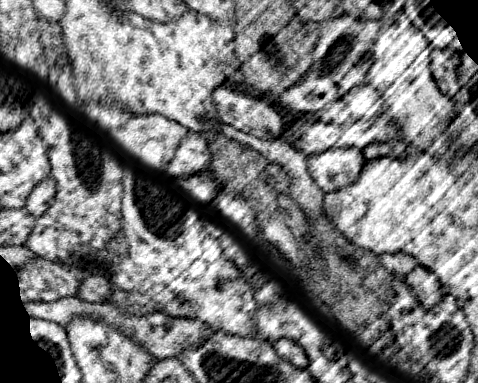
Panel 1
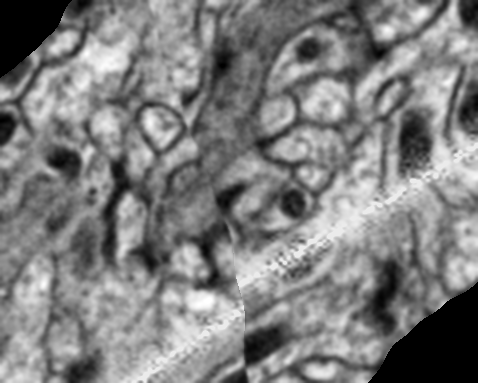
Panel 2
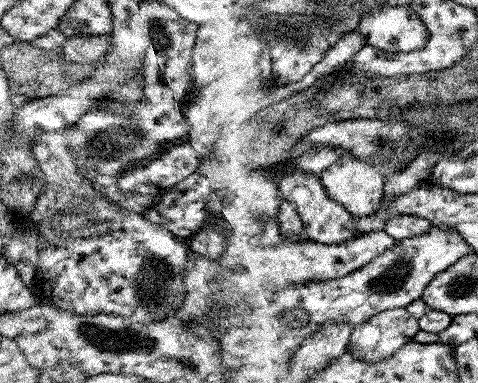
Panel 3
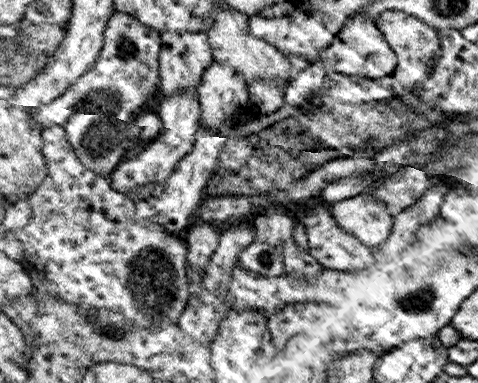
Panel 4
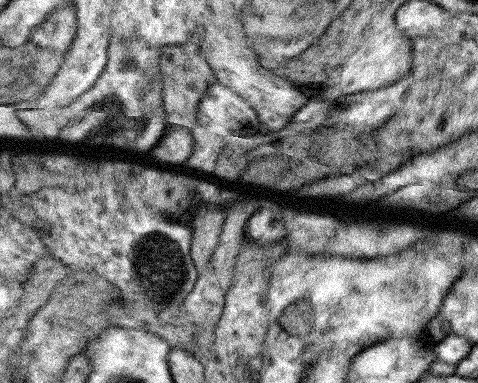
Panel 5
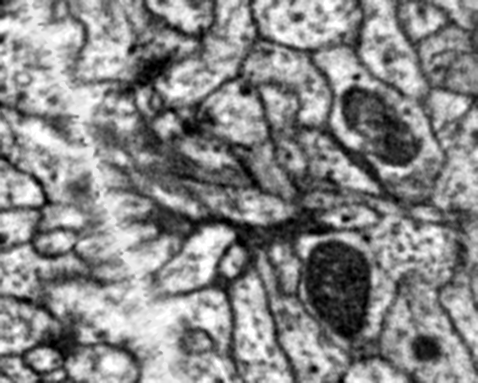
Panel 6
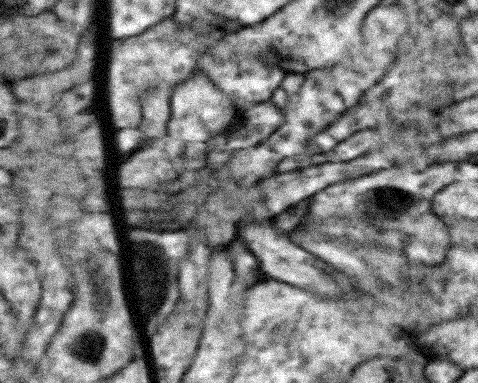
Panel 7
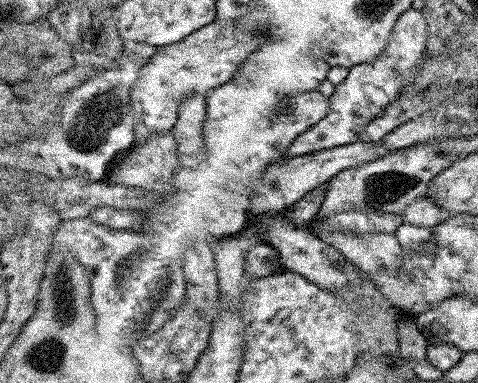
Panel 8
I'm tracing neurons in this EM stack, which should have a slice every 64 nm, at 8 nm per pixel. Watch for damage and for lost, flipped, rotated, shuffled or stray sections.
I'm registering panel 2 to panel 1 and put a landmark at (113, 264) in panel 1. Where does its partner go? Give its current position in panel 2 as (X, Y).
(376, 266)

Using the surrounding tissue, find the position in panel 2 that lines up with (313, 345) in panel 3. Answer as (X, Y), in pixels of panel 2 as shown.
(426, 233)

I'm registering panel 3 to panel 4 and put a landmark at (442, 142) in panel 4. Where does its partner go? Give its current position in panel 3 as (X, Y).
(467, 116)

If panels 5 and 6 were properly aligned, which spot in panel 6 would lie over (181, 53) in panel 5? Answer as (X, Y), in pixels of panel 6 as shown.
(274, 52)

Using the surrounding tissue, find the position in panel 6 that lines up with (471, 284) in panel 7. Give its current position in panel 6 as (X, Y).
(12, 276)

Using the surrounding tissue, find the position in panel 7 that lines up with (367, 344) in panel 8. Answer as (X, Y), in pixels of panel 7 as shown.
(365, 357)

